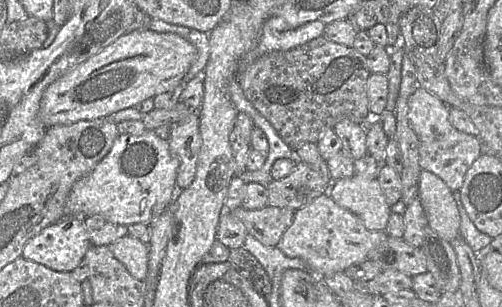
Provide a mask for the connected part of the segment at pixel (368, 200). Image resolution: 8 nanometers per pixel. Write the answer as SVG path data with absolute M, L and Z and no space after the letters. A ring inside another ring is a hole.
M354 174L352 177L333 181L329 189L329 195L337 205L358 216L369 231L385 232L391 208L386 202L376 178L366 179Z

